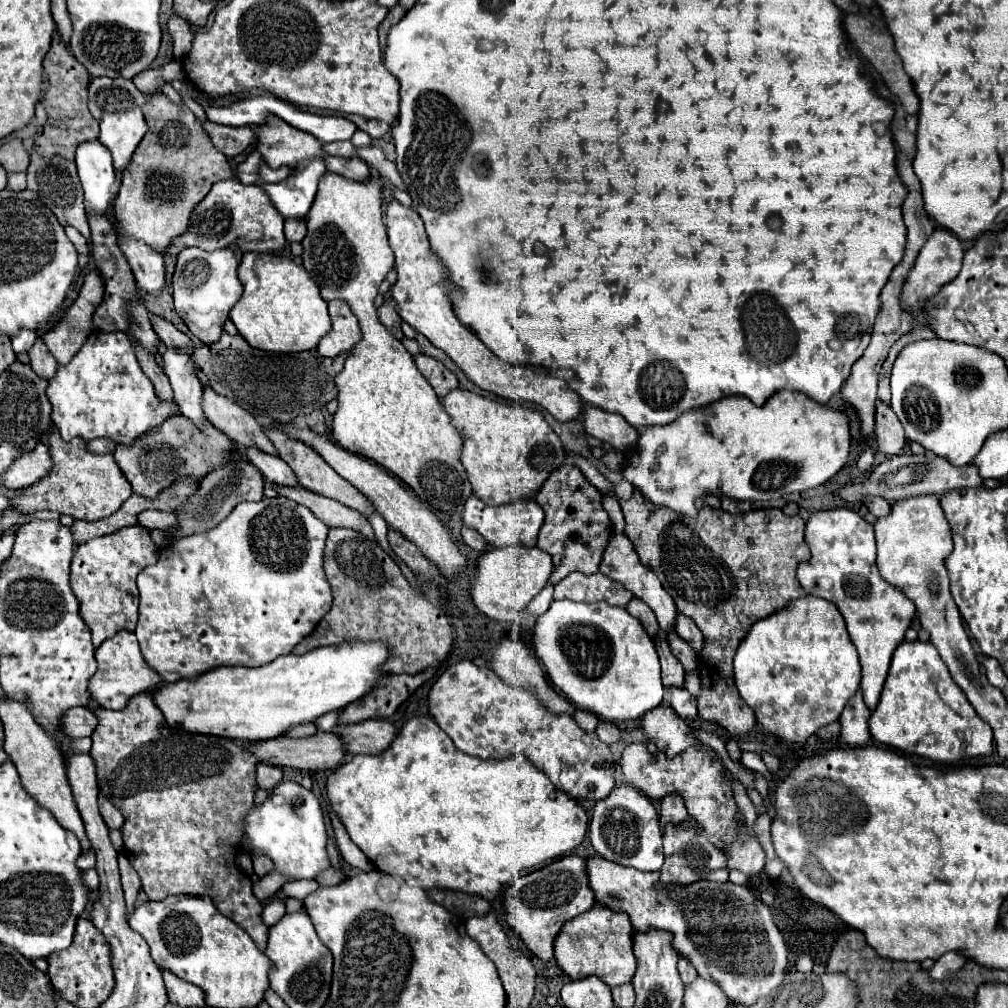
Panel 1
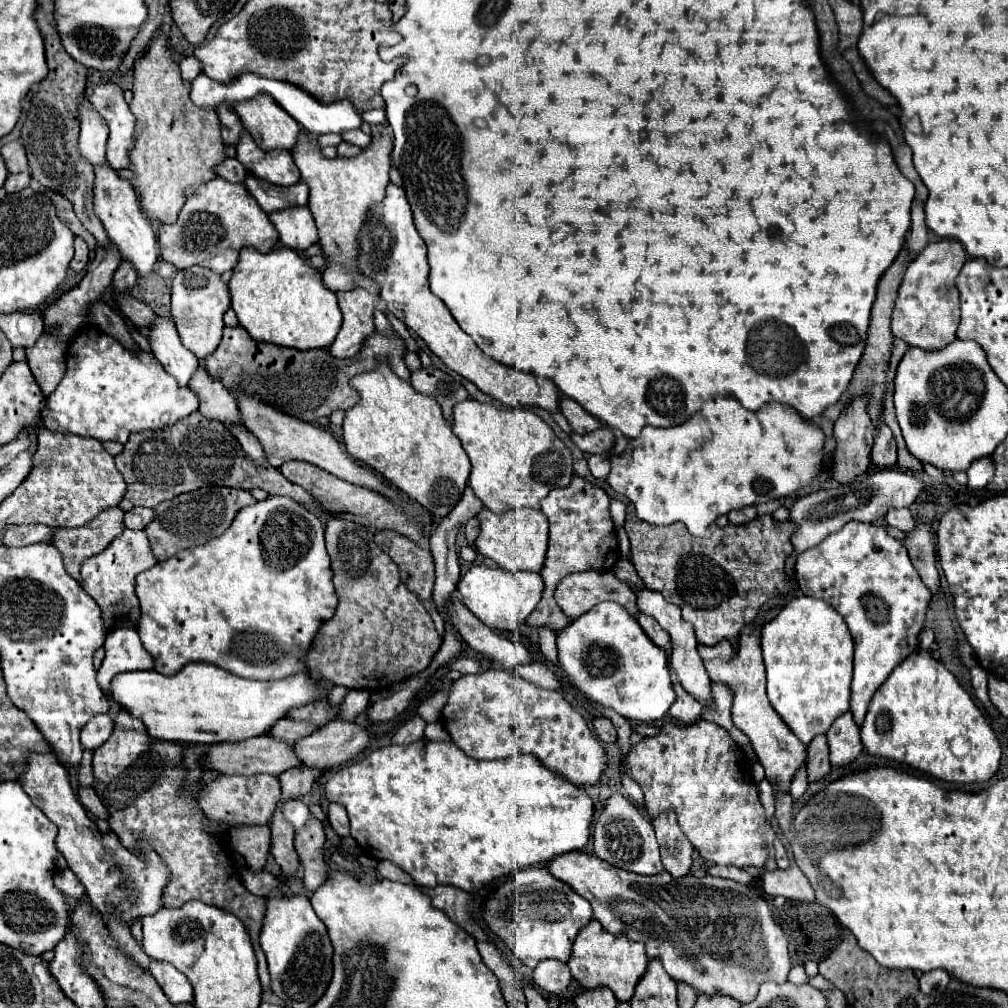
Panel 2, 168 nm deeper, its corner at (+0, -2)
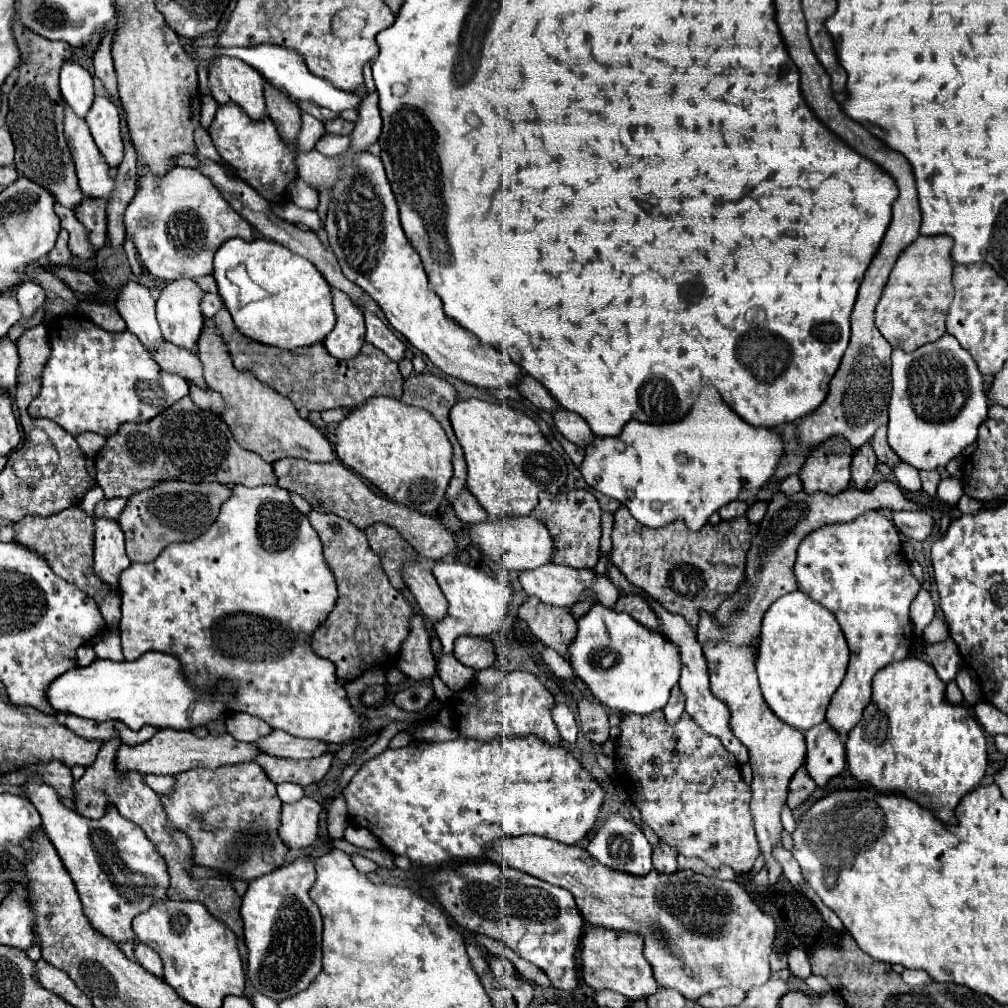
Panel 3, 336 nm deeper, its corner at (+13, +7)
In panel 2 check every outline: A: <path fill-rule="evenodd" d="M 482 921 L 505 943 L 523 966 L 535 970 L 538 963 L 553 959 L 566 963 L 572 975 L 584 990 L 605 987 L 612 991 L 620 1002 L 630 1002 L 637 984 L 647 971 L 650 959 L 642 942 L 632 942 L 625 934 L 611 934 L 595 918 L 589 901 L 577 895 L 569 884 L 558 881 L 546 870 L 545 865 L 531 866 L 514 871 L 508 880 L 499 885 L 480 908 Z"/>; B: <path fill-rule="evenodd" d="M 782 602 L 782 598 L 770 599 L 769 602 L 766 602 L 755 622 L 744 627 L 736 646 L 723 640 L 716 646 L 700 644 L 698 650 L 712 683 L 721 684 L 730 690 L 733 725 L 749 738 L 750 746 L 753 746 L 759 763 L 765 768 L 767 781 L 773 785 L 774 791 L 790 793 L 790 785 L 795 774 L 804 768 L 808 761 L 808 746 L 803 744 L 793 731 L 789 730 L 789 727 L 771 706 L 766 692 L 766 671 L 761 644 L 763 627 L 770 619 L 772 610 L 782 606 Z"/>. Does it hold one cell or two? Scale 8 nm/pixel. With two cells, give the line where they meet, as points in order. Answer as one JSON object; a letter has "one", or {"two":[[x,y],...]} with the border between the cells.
{"A":{"two":[[592,917],[576,935],[571,955],[566,964]]},"B":"one"}

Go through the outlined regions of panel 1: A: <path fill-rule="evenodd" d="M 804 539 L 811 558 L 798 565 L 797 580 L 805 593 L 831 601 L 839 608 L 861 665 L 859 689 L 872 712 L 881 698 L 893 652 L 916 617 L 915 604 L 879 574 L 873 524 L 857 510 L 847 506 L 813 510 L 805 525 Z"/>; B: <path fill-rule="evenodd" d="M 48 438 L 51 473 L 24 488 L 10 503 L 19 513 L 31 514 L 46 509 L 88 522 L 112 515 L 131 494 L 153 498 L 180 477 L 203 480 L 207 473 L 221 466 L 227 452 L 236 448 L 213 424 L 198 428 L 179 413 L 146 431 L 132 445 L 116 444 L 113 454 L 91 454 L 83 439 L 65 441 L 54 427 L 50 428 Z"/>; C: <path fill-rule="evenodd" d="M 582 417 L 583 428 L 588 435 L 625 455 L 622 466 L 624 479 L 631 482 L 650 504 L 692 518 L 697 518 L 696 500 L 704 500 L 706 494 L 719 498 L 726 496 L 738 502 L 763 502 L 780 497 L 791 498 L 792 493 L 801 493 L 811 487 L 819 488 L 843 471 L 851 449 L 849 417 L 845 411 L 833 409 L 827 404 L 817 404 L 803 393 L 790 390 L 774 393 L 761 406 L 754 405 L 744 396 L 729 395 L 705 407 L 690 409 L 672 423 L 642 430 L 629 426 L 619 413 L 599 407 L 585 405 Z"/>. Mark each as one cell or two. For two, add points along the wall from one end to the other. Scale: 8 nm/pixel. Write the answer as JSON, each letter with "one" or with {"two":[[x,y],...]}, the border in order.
{"A":"one","B":{"two":[[113,454],[112,456],[118,468],[127,479],[133,493]]},"C":{"two":[[640,430],[634,445],[625,455]]}}

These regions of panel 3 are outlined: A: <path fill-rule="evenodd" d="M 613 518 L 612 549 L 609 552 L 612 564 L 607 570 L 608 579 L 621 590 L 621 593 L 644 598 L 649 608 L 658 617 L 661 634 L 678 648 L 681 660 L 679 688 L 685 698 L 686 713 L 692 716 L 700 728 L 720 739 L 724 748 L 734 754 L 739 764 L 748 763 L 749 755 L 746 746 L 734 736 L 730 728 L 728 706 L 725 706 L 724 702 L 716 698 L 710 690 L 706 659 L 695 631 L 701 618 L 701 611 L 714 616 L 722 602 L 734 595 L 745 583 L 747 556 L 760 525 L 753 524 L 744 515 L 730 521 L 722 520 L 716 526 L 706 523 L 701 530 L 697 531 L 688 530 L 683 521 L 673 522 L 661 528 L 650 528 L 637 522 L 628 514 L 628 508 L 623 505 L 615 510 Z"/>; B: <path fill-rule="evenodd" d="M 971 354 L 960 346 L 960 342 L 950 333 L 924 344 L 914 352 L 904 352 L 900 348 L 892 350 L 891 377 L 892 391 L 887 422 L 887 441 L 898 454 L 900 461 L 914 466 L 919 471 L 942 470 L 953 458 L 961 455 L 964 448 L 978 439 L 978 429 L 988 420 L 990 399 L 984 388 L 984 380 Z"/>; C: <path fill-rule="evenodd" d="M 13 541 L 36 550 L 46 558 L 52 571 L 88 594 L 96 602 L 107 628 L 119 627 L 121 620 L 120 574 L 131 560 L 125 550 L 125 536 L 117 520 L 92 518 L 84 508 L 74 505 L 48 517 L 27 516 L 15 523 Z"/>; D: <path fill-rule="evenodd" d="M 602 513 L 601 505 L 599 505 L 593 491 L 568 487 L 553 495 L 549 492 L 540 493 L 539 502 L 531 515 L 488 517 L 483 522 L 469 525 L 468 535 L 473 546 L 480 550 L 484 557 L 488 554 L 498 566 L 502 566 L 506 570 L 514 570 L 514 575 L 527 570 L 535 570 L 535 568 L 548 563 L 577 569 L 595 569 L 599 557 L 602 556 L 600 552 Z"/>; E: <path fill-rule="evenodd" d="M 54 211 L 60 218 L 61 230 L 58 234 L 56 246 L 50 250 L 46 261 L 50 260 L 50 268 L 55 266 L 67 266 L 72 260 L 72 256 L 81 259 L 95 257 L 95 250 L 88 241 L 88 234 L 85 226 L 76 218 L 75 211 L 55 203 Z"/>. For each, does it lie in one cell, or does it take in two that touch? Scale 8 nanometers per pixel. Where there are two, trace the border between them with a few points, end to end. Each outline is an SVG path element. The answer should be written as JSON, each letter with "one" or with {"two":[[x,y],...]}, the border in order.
{"A":{"two":[[612,564],[630,582],[637,587],[641,587],[669,611],[678,613],[694,631]]},"B":"one","C":{"two":[[96,519],[94,523],[92,571],[108,586],[118,591]]},"D":{"two":[[531,514],[547,529],[551,537],[554,546],[550,556],[551,562]]},"E":{"two":[[61,229],[64,228],[67,232],[67,245],[72,255]]}}

